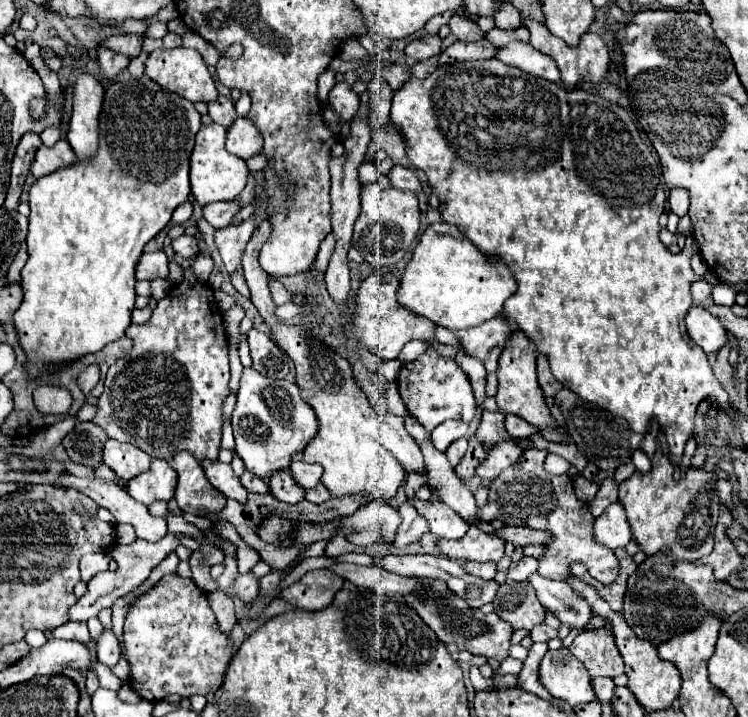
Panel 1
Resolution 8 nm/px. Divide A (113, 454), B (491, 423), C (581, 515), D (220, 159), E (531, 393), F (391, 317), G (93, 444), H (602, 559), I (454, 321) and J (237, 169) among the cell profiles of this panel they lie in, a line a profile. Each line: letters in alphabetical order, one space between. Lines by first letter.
A
B
C H
D J
E
F
G
I

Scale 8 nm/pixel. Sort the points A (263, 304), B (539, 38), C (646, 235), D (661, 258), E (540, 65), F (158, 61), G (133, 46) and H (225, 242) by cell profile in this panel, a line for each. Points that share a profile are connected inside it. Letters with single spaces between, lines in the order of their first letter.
A
B
C D
E
F
G
H

